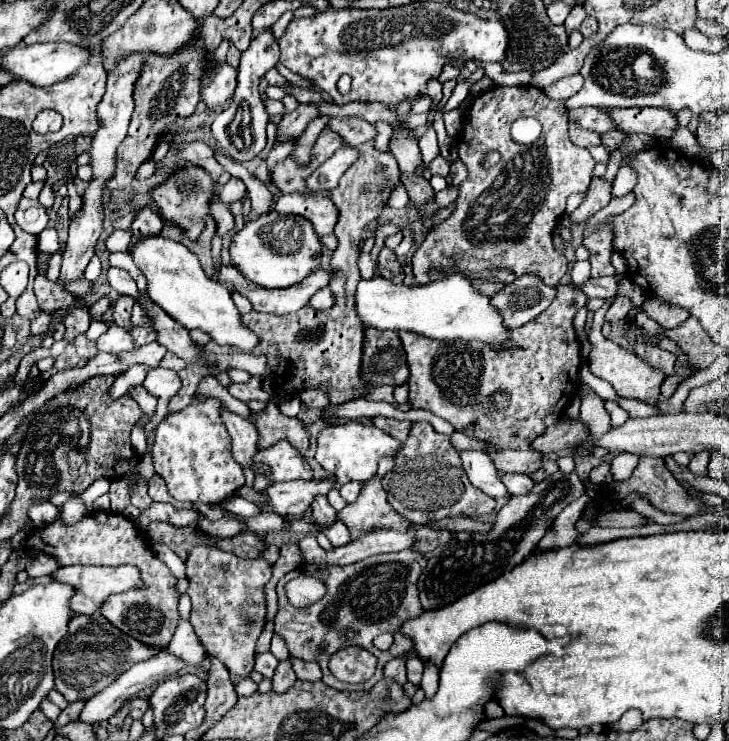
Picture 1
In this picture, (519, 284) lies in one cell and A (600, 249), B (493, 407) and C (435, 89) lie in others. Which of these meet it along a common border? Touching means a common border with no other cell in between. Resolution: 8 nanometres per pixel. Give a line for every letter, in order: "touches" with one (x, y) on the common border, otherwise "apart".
A: apart
B: touches (537, 314)
C: apart

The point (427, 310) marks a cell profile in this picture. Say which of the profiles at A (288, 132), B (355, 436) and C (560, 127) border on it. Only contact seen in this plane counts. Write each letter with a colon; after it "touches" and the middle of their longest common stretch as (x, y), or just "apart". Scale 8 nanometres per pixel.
A: apart
B: apart
C: touches (462, 276)

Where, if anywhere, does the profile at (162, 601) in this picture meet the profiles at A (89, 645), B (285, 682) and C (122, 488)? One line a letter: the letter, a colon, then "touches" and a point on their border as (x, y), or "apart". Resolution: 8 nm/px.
A: touches (125, 632)
B: apart
C: touches (114, 512)

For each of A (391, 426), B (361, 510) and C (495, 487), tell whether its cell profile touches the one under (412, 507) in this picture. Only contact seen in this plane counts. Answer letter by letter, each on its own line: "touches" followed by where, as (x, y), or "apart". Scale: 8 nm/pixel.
A: touches (409, 432)
B: touches (390, 504)
C: touches (470, 481)

